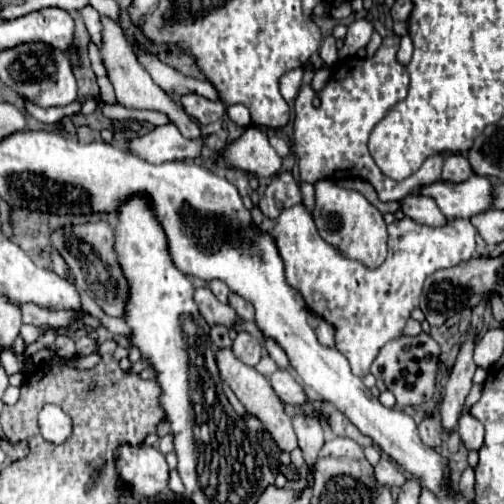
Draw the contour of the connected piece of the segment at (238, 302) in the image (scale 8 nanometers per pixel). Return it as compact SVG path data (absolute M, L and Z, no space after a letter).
M229 293L229 301L227 301L227 305L233 307L235 313L237 313L241 319L245 319L245 321L253 321L253 317L255 317L255 309L253 309L253 305L251 305L249 301L245 301L241 295L237 295L237 293Z

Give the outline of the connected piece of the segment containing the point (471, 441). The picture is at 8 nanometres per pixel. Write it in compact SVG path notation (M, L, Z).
M465 413L461 419L459 419L459 427L457 427L459 435L461 435L461 441L463 445L469 449L469 451L479 451L481 445L483 445L483 425L471 417L469 413Z

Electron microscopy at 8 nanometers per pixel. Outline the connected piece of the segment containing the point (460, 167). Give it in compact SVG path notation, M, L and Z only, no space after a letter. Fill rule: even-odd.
M451 153L445 157L445 165L443 165L443 179L445 181L461 183L461 181L469 179L471 175L473 175L473 169L469 169L469 159L465 155Z

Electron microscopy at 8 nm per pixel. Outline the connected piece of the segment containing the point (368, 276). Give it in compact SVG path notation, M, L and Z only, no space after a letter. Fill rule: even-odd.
M299 203L277 219L267 219L261 211L253 209L255 225L269 233L277 245L277 251L285 265L287 283L297 289L307 307L321 315L335 327L337 349L351 363L351 371L357 377L369 373L381 345L387 345L393 337L403 333L409 313L419 305L419 295L427 275L437 269L453 267L467 261L475 253L475 227L469 221L455 219L445 227L431 229L405 217L387 225L389 231L389 253L381 267L367 269L363 263L345 259L337 249L327 245L313 223L311 213Z

